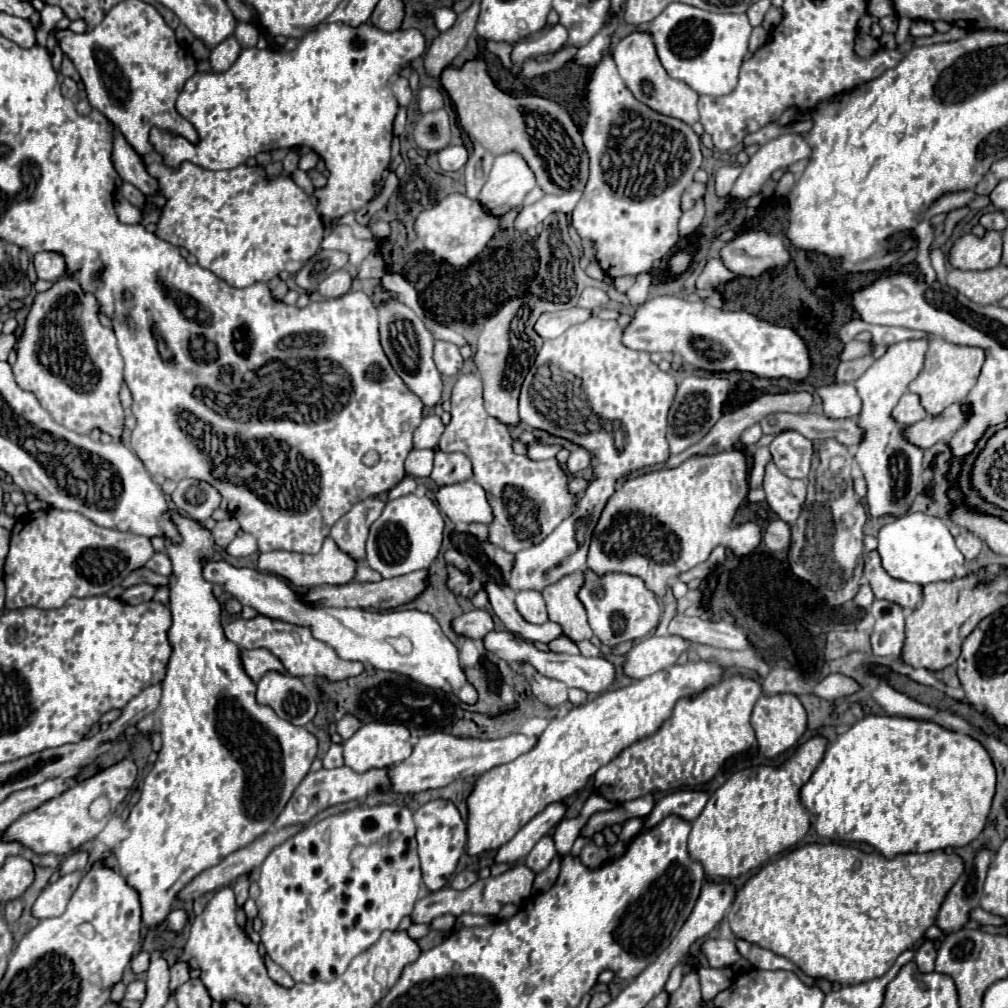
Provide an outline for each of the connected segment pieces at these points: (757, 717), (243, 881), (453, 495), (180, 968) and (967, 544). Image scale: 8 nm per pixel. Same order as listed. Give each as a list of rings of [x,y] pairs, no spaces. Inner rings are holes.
[[[789,693],[773,695],[773,697],[763,695],[755,703],[755,709],[751,715],[751,727],[755,729],[755,735],[757,735],[758,750],[767,759],[777,759],[803,737],[803,733],[807,731],[807,715],[801,701],[795,695],[789,695]]]
[[[243,875],[243,877],[239,877],[239,879],[235,881],[233,891],[235,891],[237,907],[241,907],[241,905],[247,901],[247,897],[249,897],[249,881],[247,881],[247,875]]]
[[[465,481],[459,485],[447,485],[437,491],[437,503],[453,523],[483,523],[493,519],[487,493],[479,483]]]
[[[177,963],[171,967],[171,981],[169,981],[169,989],[171,989],[171,997],[175,993],[177,987],[181,987],[185,981],[189,979],[189,965],[187,963]]]
[[[961,531],[961,533],[955,537],[955,541],[957,541],[957,547],[959,547],[959,551],[965,555],[967,561],[975,559],[975,557],[979,555],[979,551],[981,551],[981,545],[983,545],[981,539],[979,539],[977,535],[969,533],[969,531]]]

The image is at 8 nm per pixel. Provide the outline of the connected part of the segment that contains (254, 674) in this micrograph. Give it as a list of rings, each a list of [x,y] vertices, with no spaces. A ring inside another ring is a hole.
[[[241,649],[241,663],[245,673],[257,683],[267,671],[279,671],[285,673],[281,661],[267,649]]]

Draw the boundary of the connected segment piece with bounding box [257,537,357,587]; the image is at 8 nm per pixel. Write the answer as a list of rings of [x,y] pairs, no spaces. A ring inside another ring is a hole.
[[[331,537],[325,539],[323,547],[315,555],[303,555],[303,553],[291,553],[291,551],[269,551],[261,553],[257,567],[267,573],[275,573],[287,581],[291,581],[295,587],[317,587],[317,585],[343,585],[349,583],[355,577],[357,563],[343,553]]]

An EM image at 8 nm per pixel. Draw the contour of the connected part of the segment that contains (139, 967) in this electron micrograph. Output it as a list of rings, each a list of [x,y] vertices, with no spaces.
[[[141,951],[135,958],[131,961],[131,968],[134,973],[139,974],[148,969],[150,963],[150,954],[146,951]]]

